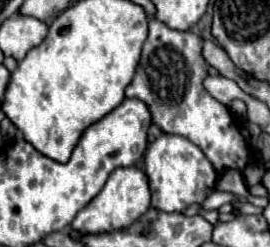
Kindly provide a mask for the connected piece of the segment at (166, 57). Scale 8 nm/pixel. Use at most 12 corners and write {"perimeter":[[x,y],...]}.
{"perimeter":[[154,19],[126,97],[216,171],[252,149],[204,89],[202,37]]}

